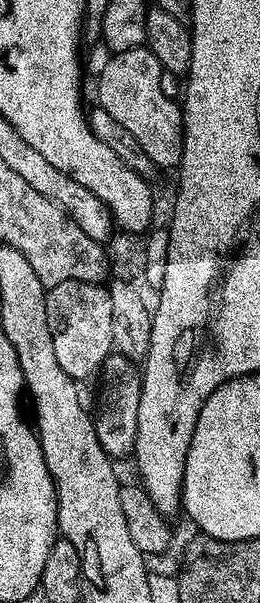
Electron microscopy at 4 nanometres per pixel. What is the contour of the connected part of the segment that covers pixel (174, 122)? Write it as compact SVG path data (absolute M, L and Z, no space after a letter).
M147 46L117 52L98 78L98 104L115 122L134 134L135 141L142 146L157 169L175 169L184 150L184 114L175 99L162 94L161 77L158 58Z

